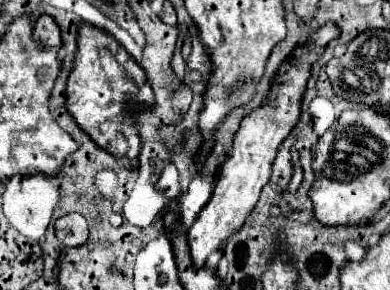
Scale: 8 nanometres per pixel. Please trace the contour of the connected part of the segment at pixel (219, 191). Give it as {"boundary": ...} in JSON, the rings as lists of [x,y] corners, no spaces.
{"boundary":[[[333,22],[321,26],[301,46],[301,50],[291,56],[289,68],[283,74],[283,80],[281,80],[281,84],[279,84],[279,88],[275,92],[275,98],[267,96],[259,108],[251,110],[241,120],[239,130],[237,130],[237,134],[233,138],[233,148],[231,148],[231,152],[227,154],[227,158],[225,158],[225,162],[221,166],[221,178],[215,184],[211,200],[199,212],[199,216],[193,222],[193,226],[187,230],[187,240],[189,240],[191,258],[193,258],[195,268],[201,268],[205,264],[207,256],[215,248],[223,248],[225,240],[243,226],[245,218],[255,208],[255,204],[259,200],[259,194],[261,194],[261,188],[271,178],[271,164],[275,160],[277,148],[289,136],[289,132],[293,130],[293,126],[299,120],[301,100],[303,100],[303,94],[305,94],[305,88],[307,88],[307,80],[311,76],[311,66],[319,60],[319,56],[327,48],[327,44],[331,40],[339,38],[339,34],[341,34],[341,30]]]}

